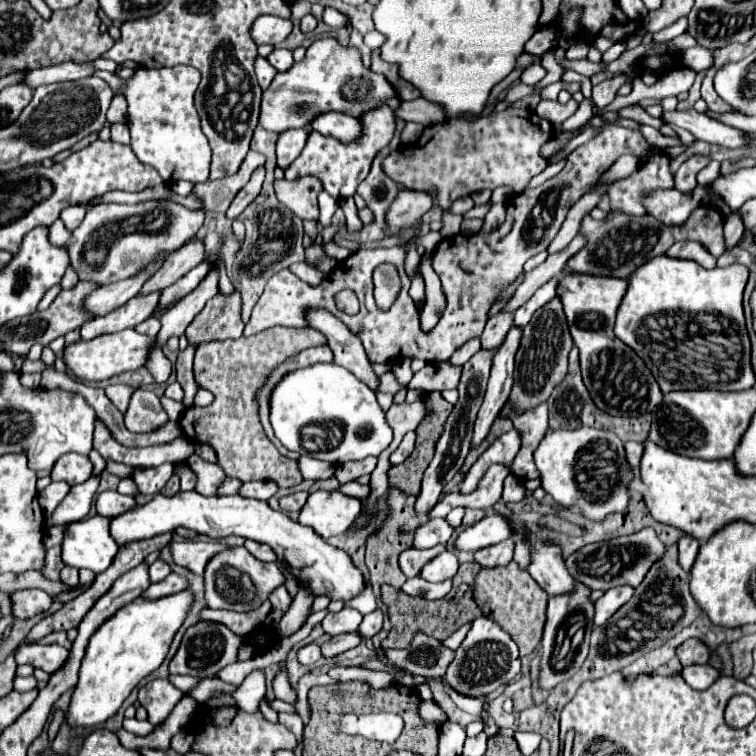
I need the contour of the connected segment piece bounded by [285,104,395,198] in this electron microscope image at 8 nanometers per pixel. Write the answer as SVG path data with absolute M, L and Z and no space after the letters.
M381 104L381 108L375 108L375 112L365 112L365 116L361 116L359 120L363 124L363 134L357 138L357 142L353 140L349 144L341 144L341 140L333 140L333 138L321 136L319 132L311 132L301 156L285 170L285 178L295 180L301 176L317 176L323 188L335 198L355 194L361 180L365 180L365 176L369 174L375 154L391 142L395 132L395 114L387 104Z

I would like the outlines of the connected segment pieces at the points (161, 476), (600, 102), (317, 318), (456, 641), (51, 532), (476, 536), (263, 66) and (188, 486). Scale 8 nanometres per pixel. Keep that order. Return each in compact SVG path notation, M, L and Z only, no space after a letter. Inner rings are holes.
M161 464L157 468L137 468L133 480L141 494L159 494L173 474L173 464Z
M621 74L617 78L607 78L601 84L593 86L593 100L597 104L597 108L605 108L609 102L613 102L617 90L627 82L627 76Z
M313 310L307 314L309 326L323 332L329 340L329 348L333 350L335 364L353 372L361 382L365 382L371 390L379 390L379 376L373 372L371 362L361 346L361 340L351 334L341 320L323 310Z
M471 623L465 624L455 633L453 633L449 638L445 639L441 643L444 646L447 646L447 648L455 651L460 646L464 638L466 637L468 631L470 630L470 627L471 627Z
M63 524L63 526L53 526L53 528L49 528L49 530L47 530L47 534L45 534L45 538L43 538L45 548L51 548L51 546L55 546L55 544L61 544L65 526L67 526L67 524Z
M491 512L483 520L473 524L465 532L461 532L459 538L455 540L455 548L475 552L485 546L493 546L501 540L513 538L513 536L515 536L515 532L513 532L513 526L509 524L509 520L505 520L505 516L501 516L501 514Z
M261 56L255 60L255 72L257 72L257 80L263 90L269 88L273 76L277 74L277 70L271 64L267 64L267 58L261 58Z
M187 462L175 464L175 474L179 474L181 490L193 490L193 488L195 488L195 474L193 474L193 470L189 468Z

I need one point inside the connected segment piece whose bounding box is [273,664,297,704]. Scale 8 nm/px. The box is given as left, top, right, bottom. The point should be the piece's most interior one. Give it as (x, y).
(284, 692)

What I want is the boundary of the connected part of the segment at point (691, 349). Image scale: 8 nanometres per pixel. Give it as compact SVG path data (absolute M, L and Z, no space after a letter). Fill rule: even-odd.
M661 254L649 260L649 264L641 264L627 282L629 286L617 310L613 332L641 356L663 394L673 390L747 390L755 384L741 306L743 288L747 284L747 268L743 264L705 270L693 260L677 260Z

